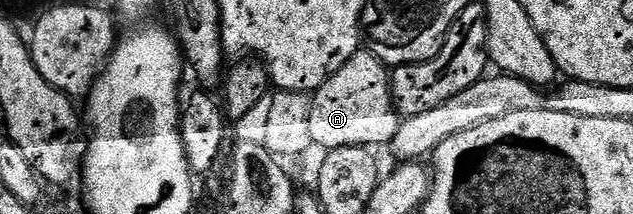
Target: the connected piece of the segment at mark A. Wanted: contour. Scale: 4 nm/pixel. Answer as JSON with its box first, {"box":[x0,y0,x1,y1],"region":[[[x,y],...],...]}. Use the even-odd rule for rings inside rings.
{"box":[311,52,400,151],"region":[[[359,52],[333,74],[318,90],[313,91],[311,100],[311,140],[323,151],[364,146],[385,147],[397,134],[400,115],[394,109],[394,98],[390,95],[390,75],[385,62],[372,53]]]}

